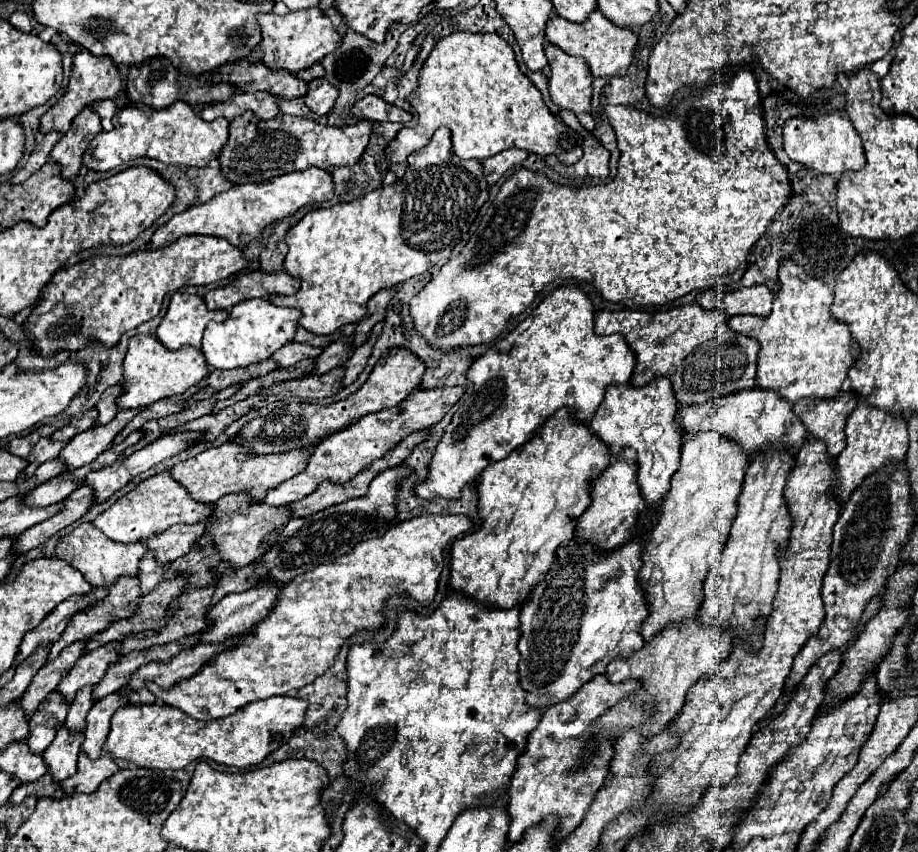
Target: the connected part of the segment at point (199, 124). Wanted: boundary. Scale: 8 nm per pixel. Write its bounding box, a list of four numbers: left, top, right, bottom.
[83,101,227,171]

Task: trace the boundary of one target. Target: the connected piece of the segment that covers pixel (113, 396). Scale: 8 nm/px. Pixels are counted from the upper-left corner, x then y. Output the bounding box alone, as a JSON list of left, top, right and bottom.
[97,383,123,425]

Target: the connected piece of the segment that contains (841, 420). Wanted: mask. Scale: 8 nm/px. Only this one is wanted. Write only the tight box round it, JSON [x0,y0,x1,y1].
[793,387,857,457]

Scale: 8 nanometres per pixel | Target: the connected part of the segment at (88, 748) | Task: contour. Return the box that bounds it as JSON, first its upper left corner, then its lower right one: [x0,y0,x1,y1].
[81,691,129,759]

